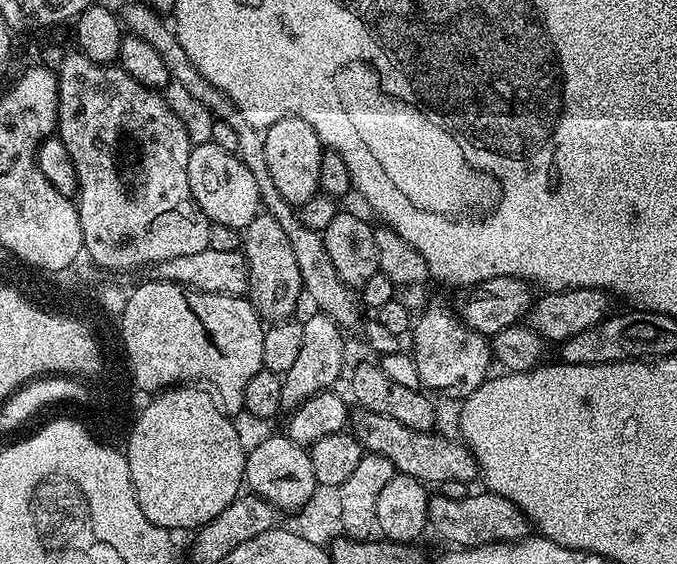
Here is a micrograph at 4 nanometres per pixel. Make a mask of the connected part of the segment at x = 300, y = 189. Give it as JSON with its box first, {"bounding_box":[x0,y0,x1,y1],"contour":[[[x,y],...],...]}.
{"bounding_box":[263,118,326,206],"contour":[[[284,118],[282,122],[274,122],[274,126],[267,128],[263,135],[267,167],[279,193],[295,206],[310,202],[310,198],[320,192],[319,175],[326,151],[318,134],[314,134],[314,126],[302,122],[302,118]]]}

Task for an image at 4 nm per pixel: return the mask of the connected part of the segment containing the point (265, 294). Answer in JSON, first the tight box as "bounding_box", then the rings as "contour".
{"bounding_box":[242,211,305,322],"contour":[[[261,211],[250,226],[242,229],[242,251],[248,263],[247,295],[257,312],[268,322],[293,319],[300,298],[305,295],[304,284],[294,249],[277,219]]]}

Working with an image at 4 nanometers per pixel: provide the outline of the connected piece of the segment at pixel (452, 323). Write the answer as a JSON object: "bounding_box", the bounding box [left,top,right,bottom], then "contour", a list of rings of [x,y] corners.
{"bounding_box":[410,304,494,394],"contour":[[[432,304],[424,312],[424,317],[417,319],[414,324],[414,331],[411,333],[410,340],[416,343],[414,349],[414,357],[418,366],[418,376],[425,389],[433,388],[438,394],[448,394],[451,388],[460,388],[464,384],[463,391],[465,393],[478,390],[484,385],[485,380],[489,379],[490,372],[488,367],[493,367],[494,357],[492,354],[492,346],[489,337],[483,336],[475,332],[473,328],[469,328],[459,315],[454,314],[444,304]]]}

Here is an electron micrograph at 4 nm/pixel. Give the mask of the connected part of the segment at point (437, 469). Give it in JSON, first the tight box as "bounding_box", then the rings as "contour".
{"bounding_box":[358,410,478,486],"contour":[[[371,410],[365,411],[363,415],[358,429],[360,443],[368,452],[377,452],[380,456],[390,458],[399,475],[420,480],[425,486],[443,486],[446,482],[455,480],[472,482],[478,476],[476,457],[459,439],[435,431],[412,430],[394,418],[386,418],[386,414]]]}

